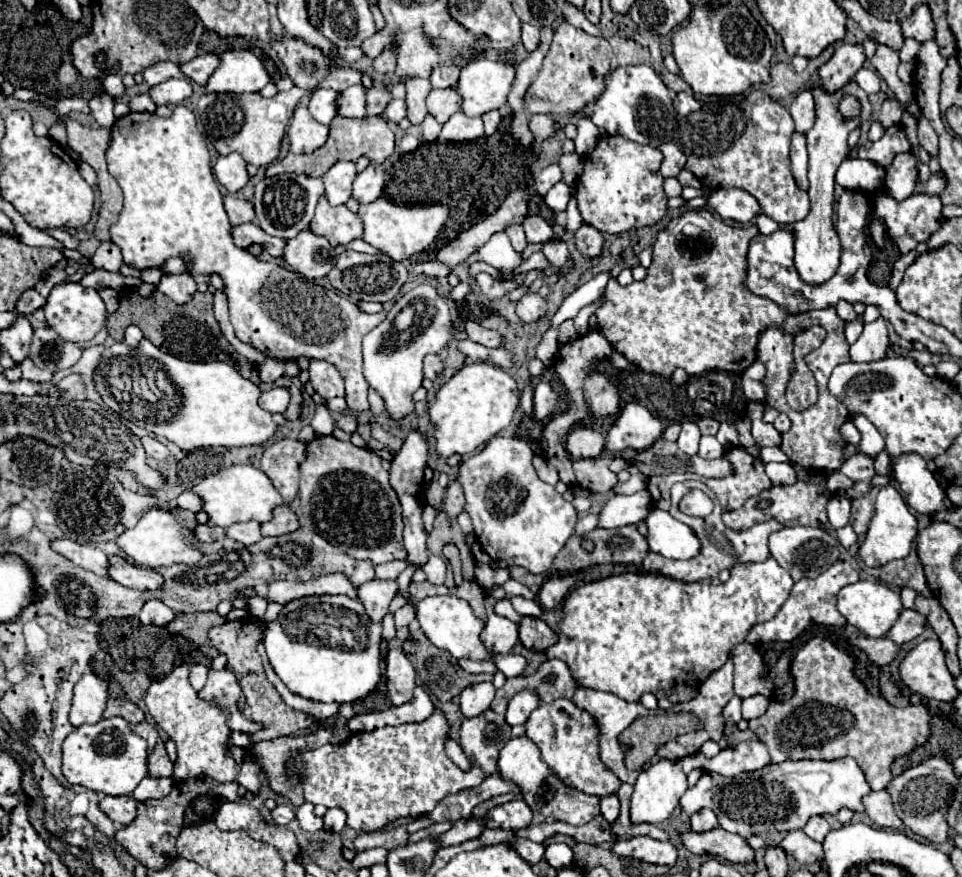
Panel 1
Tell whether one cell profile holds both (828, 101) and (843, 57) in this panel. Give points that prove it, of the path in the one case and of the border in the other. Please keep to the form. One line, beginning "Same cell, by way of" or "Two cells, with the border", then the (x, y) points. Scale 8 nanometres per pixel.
Two cells, with the border (821, 87), (829, 91), (838, 90), (844, 87), (844, 85), (847, 85), (852, 80)

